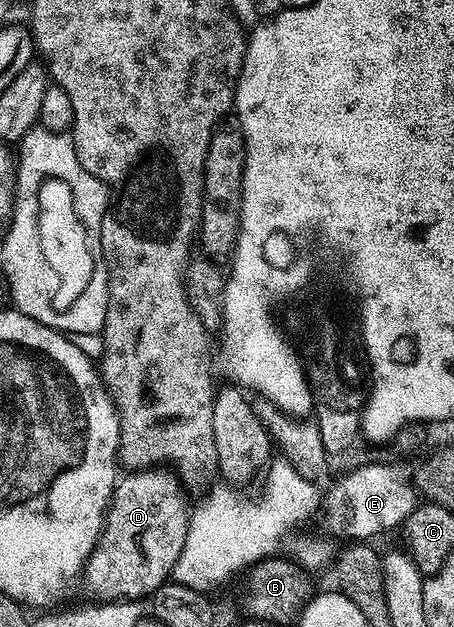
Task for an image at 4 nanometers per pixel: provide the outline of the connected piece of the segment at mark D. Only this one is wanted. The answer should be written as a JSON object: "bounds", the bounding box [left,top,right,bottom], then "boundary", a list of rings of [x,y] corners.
{"bounds":[82,466,190,601],"boundary":[[[153,466],[132,470],[124,475],[117,479],[116,488],[111,492],[112,502],[108,505],[104,528],[82,573],[83,579],[88,579],[89,586],[100,592],[101,601],[143,601],[151,597],[171,577],[186,543],[190,502],[188,504],[188,496],[184,493],[185,485],[175,471],[164,466]]]}

